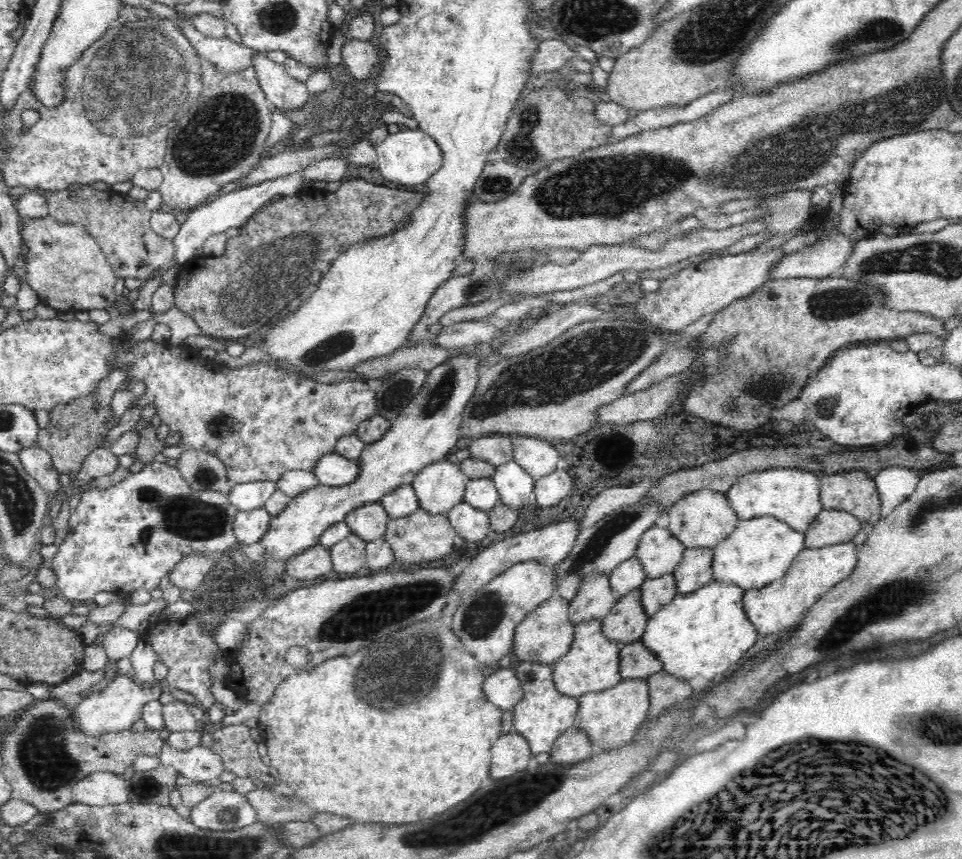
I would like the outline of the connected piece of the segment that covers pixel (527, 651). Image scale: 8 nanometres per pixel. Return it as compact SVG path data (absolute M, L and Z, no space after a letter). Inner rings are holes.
M554 596L528 613L518 624L512 648L514 656L522 662L554 663L568 652L574 638L575 627L569 616L569 601Z

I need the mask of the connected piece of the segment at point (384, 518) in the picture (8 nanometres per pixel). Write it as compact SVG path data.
M369 503L348 513L343 520L354 534L370 542L385 535L390 516L379 503Z

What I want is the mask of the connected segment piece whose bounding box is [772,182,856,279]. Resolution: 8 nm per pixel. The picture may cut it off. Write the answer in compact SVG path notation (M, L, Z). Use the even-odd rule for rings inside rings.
M842 182L836 184L835 190L830 194L830 203L828 205L829 211L826 213L828 222L831 222L831 228L828 231L828 238L824 238L824 240L818 240L813 245L804 247L803 249L788 255L787 258L784 258L784 260L782 260L782 262L780 262L780 264L778 264L778 266L772 270L772 278L824 278L837 274L838 270L840 270L843 264L848 260L848 257L854 250L856 242L852 242L849 240L848 236L845 234L840 234L838 229L836 229L836 224L838 224L838 212L840 212L840 208L842 208L843 203L843 187L844 183Z

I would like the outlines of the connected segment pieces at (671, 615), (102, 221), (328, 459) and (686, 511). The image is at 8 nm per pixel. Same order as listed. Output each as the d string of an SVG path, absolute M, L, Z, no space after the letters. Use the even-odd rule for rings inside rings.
M713 581L694 592L677 594L674 600L649 617L640 639L658 655L664 672L688 680L692 690L698 691L716 675L742 662L742 654L758 640L759 632L747 619L743 607L745 592L738 584Z
M83 185L81 188L68 186L62 191L54 191L47 198L47 205L50 217L57 223L77 224L93 237L107 256L108 262L118 278L140 278L142 280L151 278L156 270L165 267L165 264L175 258L174 241L162 238L154 232L149 223L151 213L146 210L145 203L134 200L124 193L117 193L112 190L100 191L87 185Z
M329 453L320 458L312 472L320 485L336 487L348 484L358 476L358 460Z
M699 490L678 500L666 513L664 524L686 548L715 547L735 531L740 518L723 492Z

